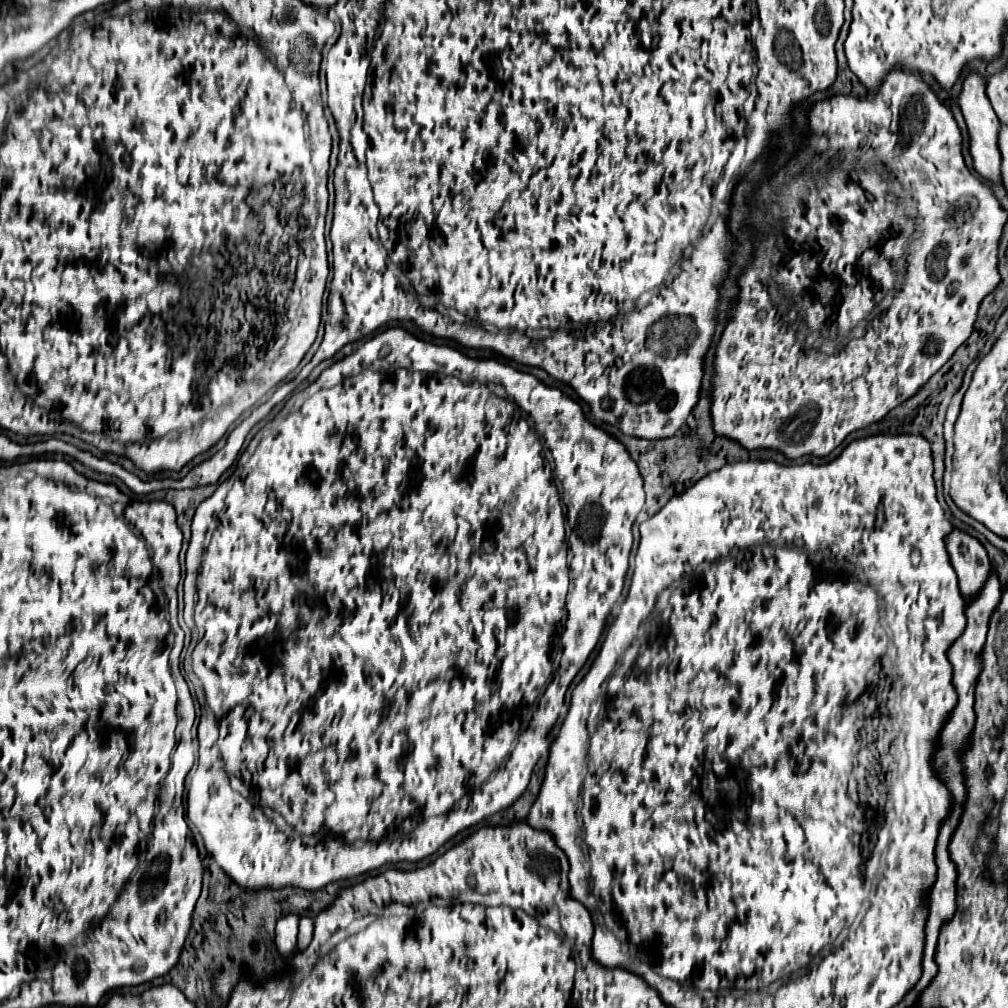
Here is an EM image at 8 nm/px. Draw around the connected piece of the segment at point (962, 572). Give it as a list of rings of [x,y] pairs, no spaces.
[[[954,527],[946,535],[946,547],[948,547],[952,567],[958,575],[960,591],[968,601],[982,589],[986,581],[986,575],[990,571],[988,553],[976,537],[968,535],[958,527]]]

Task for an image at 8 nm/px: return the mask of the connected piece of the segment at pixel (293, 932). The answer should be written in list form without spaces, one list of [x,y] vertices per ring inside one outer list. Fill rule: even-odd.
[[[288,915],[278,921],[276,925],[276,947],[280,955],[290,955],[296,947],[296,937],[298,937],[298,917]]]

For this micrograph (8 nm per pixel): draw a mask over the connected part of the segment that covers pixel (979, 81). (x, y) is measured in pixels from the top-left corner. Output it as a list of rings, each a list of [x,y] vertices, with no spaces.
[[[970,75],[966,77],[964,85],[962,85],[962,93],[960,93],[960,109],[962,115],[966,119],[966,127],[970,133],[970,143],[968,143],[968,153],[972,159],[974,169],[988,181],[996,183],[1000,181],[1000,151],[998,151],[998,131],[1000,131],[1000,119],[996,115],[996,111],[992,109],[992,103],[986,95],[986,83],[980,75]]]

